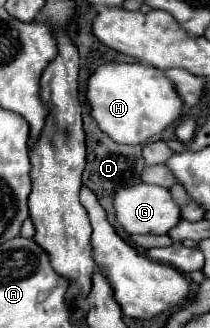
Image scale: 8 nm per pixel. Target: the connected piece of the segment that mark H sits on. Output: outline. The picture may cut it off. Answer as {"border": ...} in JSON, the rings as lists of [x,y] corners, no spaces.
{"border":[[[107,63],[89,77],[87,99],[99,129],[115,143],[143,145],[183,119],[183,99],[161,69],[141,63]]]}

